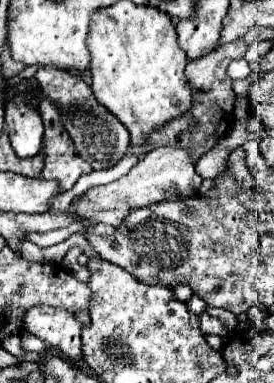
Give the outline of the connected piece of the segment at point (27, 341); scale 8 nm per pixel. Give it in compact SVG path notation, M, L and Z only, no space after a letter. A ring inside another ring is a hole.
M22 335L22 349L24 351L36 351L36 353L46 353L48 351L48 347L46 347L46 343L42 341L42 339L38 339L38 337L34 337L34 335Z

